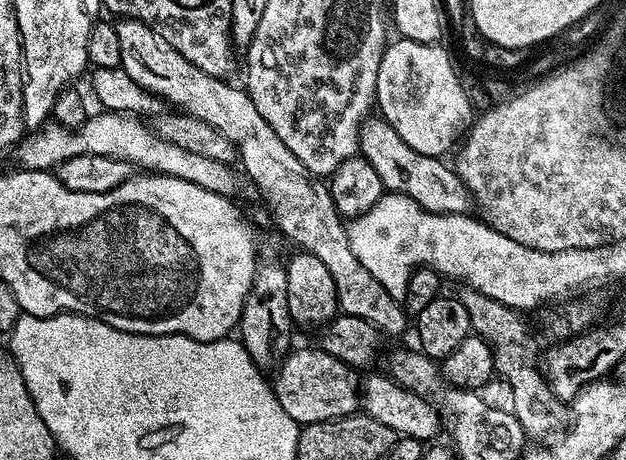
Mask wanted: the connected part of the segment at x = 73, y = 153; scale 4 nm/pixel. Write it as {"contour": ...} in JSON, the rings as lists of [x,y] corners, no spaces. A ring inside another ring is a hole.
{"contour":[[[106,110],[100,111],[99,114],[100,116],[88,115],[79,128],[63,128],[56,122],[48,122],[42,128],[24,135],[17,145],[20,165],[23,168],[55,170],[69,158],[77,158],[81,154],[101,154],[105,158],[125,160],[136,169],[146,170],[151,174],[181,178],[222,196],[235,196],[235,187],[238,186],[239,180],[235,177],[236,169],[232,165],[205,158],[201,154],[189,154],[189,150],[181,150],[181,146],[165,142],[148,125],[146,128],[143,125],[146,123],[138,115]]]}

